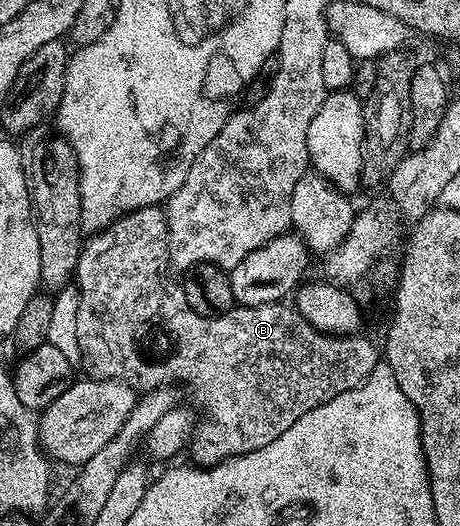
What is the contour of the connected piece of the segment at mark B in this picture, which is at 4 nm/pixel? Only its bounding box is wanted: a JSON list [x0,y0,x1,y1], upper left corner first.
[75,206,379,467]

